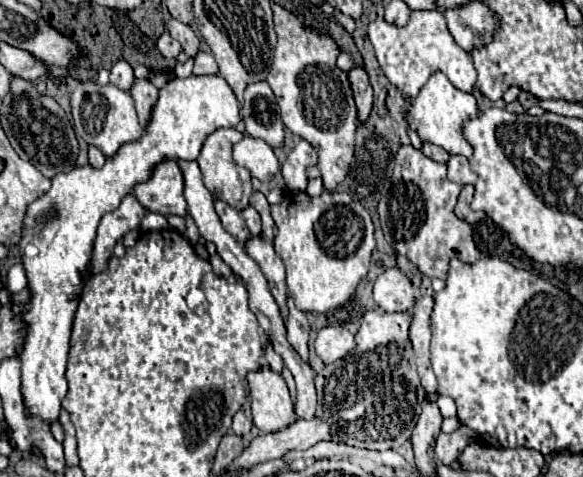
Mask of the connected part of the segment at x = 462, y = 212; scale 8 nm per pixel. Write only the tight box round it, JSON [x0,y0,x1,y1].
[454,184,484,224]

